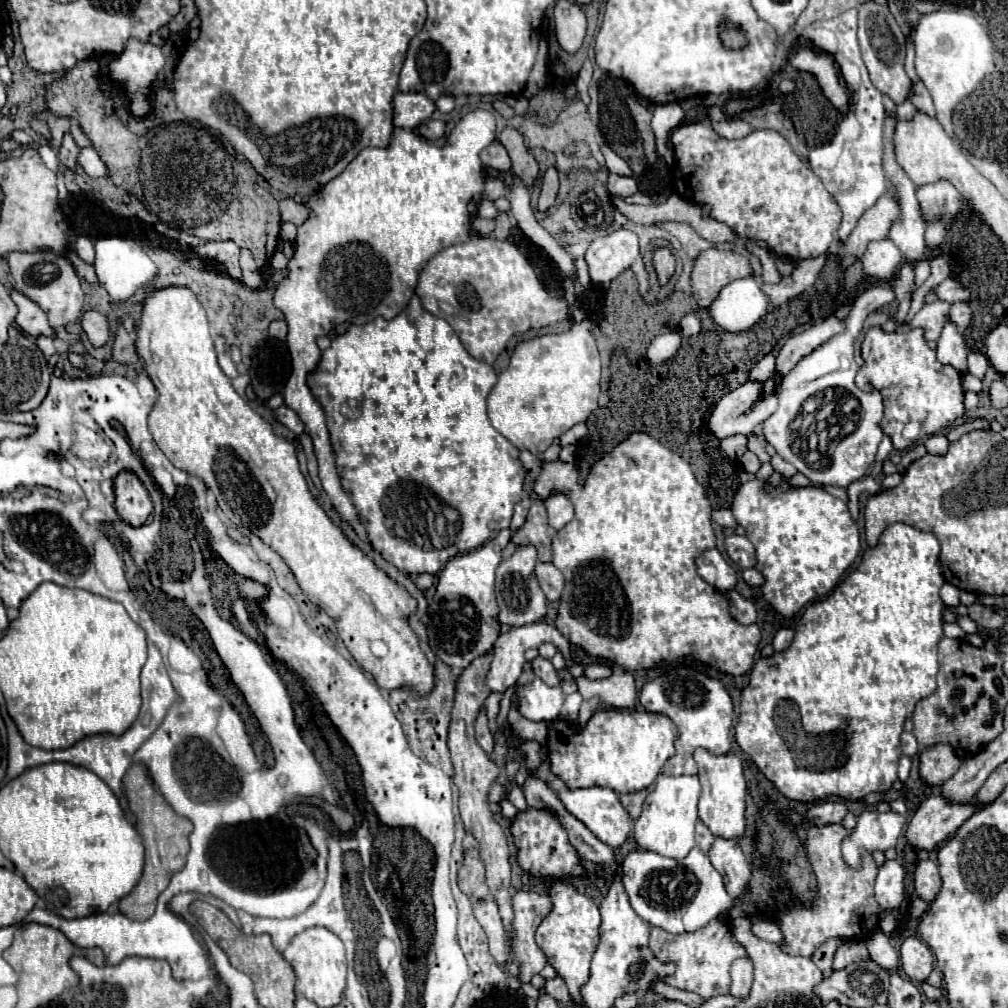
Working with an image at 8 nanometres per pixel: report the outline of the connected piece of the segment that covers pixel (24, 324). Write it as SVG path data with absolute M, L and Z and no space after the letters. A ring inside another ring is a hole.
M14 291L12 293L12 299L14 303L18 305L18 315L16 315L16 325L28 333L28 335L34 335L34 337L40 337L40 335L46 335L46 337L54 337L54 329L48 325L48 319L44 315L44 311L34 303L30 301L26 295Z

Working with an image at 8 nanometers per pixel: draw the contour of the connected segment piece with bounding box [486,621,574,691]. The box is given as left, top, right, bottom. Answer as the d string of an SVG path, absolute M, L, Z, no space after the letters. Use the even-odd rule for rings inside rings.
M532 623L532 625L522 625L522 627L510 627L510 631L502 633L498 637L498 641L494 643L494 659L492 659L492 665L490 665L490 671L488 671L488 677L486 677L486 683L492 691L506 691L510 685L516 685L520 673L522 673L522 665L524 665L524 653L526 649L538 649L542 643L552 643L558 647L558 651L564 655L566 659L566 665L568 668L574 665L572 657L570 657L570 643L566 641L564 635L560 635L560 631L554 627L554 625L548 625L548 623Z

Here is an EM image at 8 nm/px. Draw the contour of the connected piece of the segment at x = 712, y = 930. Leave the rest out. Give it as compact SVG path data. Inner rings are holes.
M724 917L710 921L706 927L694 933L682 933L682 935L670 935L664 929L652 927L650 949L660 961L676 963L676 973L664 979L668 985L684 991L694 991L704 999L730 993L730 965L734 959L746 955L746 949L732 937L730 923Z

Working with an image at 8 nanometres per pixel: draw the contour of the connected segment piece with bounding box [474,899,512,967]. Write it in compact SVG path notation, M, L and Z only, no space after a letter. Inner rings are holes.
M480 899L474 903L474 917L478 919L478 923L482 925L482 929L486 931L488 939L490 939L490 951L494 955L494 959L498 961L498 965L508 967L510 955L508 955L508 941L506 941L506 929L502 925L498 907L494 899Z

